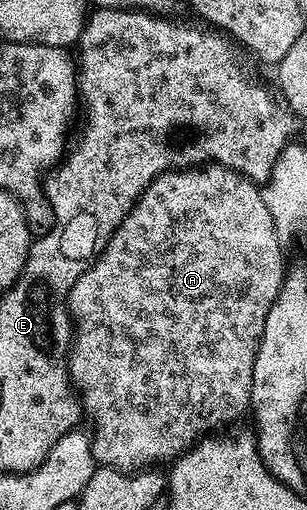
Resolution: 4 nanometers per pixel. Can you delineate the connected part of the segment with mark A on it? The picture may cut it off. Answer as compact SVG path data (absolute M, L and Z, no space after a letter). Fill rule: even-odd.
M206 164L201 168L191 168L189 170L167 170L165 174L158 175L156 180L150 182L150 187L138 198L134 206L126 213L121 224L114 229L110 235L105 250L94 259L94 262L84 271L76 280L76 284L72 284L70 289L70 297L68 305L70 308L70 317L76 323L76 333L73 343L70 347L68 355L68 365L70 367L70 381L76 387L77 393L80 395L80 405L90 418L94 421L94 432L92 431L91 451L94 454L95 463L98 466L111 466L113 470L121 470L123 472L137 472L143 468L154 468L158 462L173 463L175 458L181 458L187 450L196 442L202 441L203 438L213 435L221 426L226 426L229 422L234 422L242 413L251 409L250 393L252 392L252 368L256 364L256 352L260 348L260 340L264 332L264 320L268 320L268 312L272 308L272 304L276 300L276 296L282 287L284 277L284 265L282 266L282 250L284 243L278 239L278 234L274 230L274 221L272 220L272 212L268 208L268 204L264 200L262 190L259 183L251 182L244 174L238 174L235 170L230 170L227 166L219 166L217 164Z

